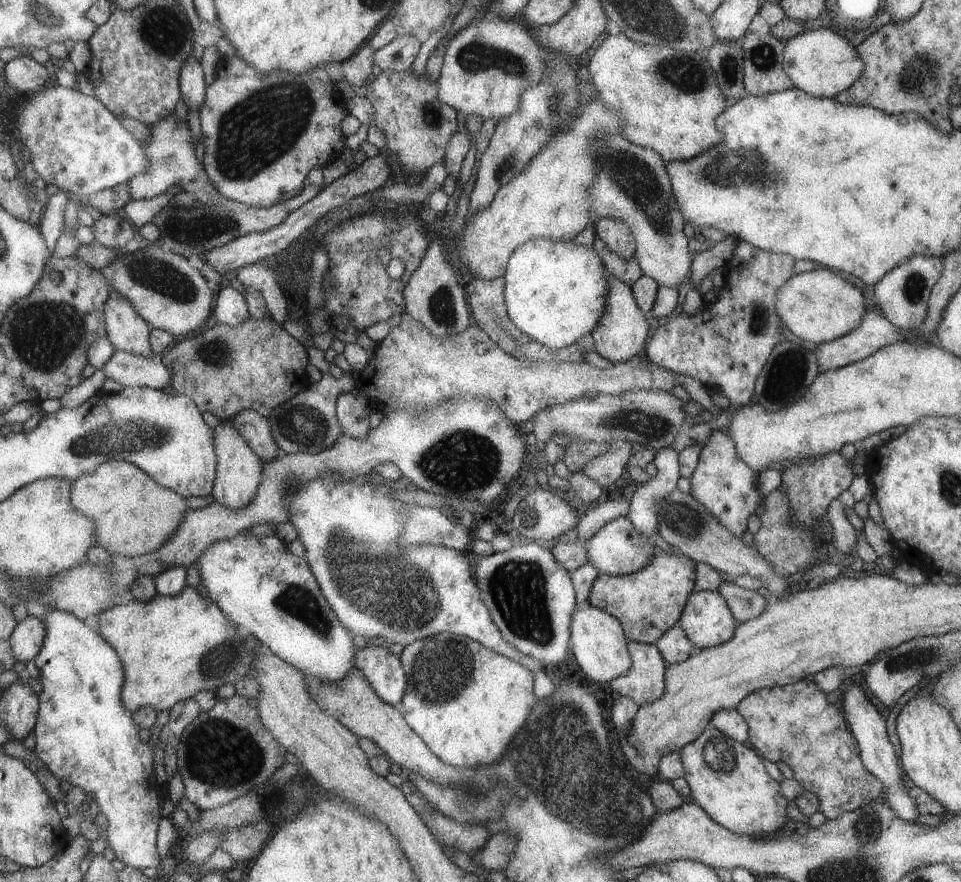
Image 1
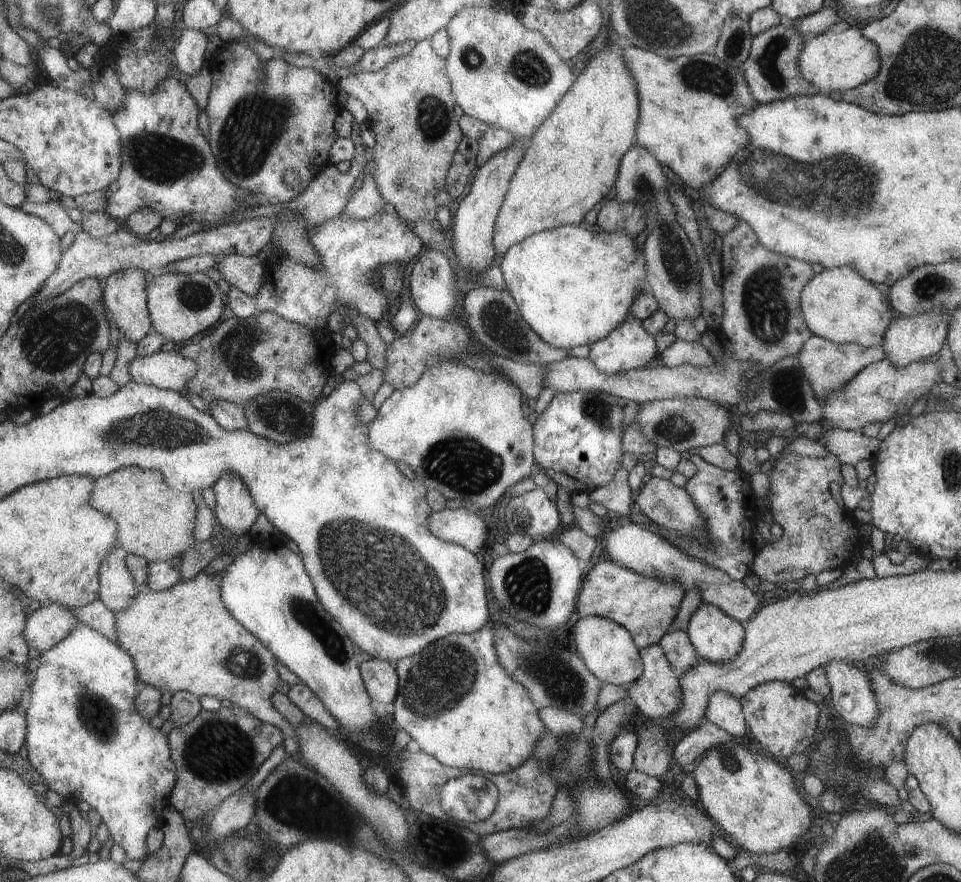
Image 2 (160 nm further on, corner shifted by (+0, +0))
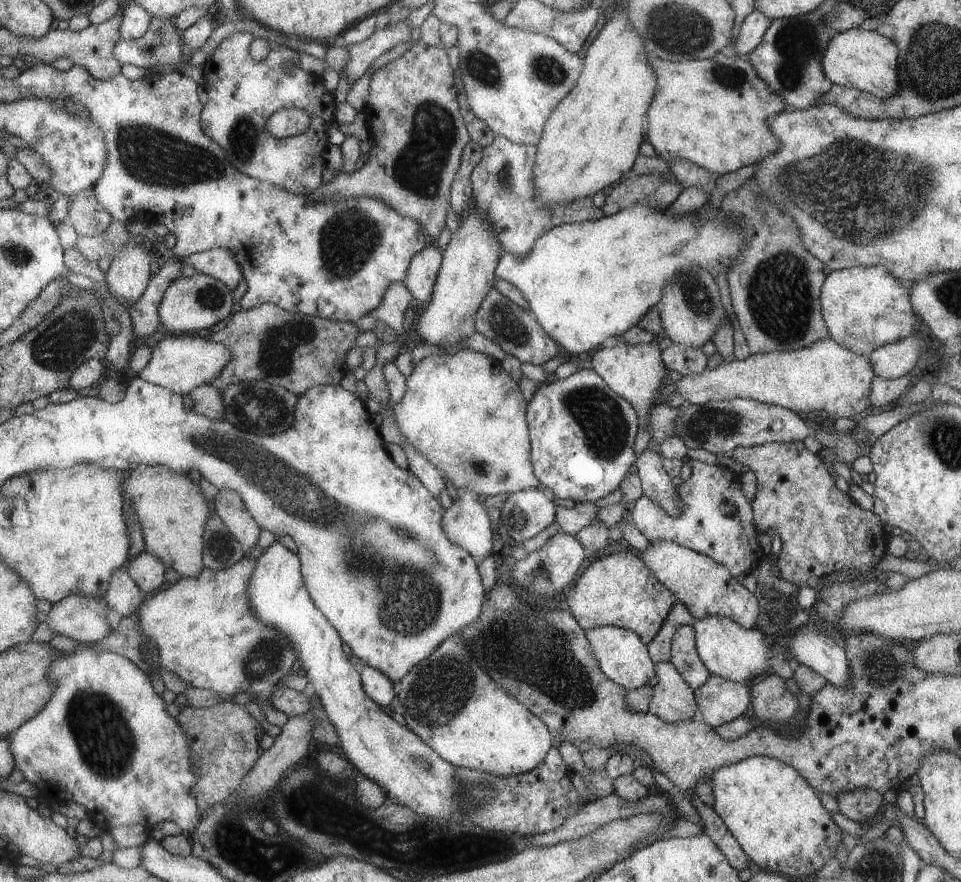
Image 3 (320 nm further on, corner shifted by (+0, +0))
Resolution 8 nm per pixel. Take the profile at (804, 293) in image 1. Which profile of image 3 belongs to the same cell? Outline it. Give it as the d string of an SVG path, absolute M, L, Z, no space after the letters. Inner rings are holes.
M851 266L831 271L819 290L819 312L826 322L828 338L858 356L868 356L881 346L906 338L919 328L907 294L883 266Z

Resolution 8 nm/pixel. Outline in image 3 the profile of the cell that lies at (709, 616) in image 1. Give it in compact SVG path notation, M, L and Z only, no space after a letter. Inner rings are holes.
M709 614L705 618L695 619L691 624L694 628L695 650L703 667L717 677L730 682L749 684L766 674L777 674L783 679L794 676L795 660L787 660L777 646L777 640L769 640L759 630L745 629L729 618Z

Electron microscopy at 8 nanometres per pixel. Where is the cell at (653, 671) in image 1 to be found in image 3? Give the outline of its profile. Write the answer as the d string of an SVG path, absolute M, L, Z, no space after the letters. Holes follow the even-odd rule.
M668 662L654 663L658 680L651 690L648 713L665 723L687 721L698 716L697 700L682 676Z

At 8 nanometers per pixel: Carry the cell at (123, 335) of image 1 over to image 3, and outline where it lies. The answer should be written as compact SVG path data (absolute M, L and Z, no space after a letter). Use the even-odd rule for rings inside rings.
M141 243L123 246L112 260L107 272L108 283L113 296L131 308L145 291L149 280L149 254L141 250Z

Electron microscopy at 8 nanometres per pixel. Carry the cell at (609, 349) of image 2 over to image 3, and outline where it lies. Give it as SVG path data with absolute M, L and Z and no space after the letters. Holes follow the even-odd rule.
M617 339L614 346L599 348L591 356L591 366L595 374L599 375L613 390L615 394L621 395L623 399L631 404L631 407L637 412L638 429L634 439L635 458L641 456L641 452L646 449L650 439L649 434L649 412L655 406L657 390L661 384L661 378L665 376L665 368L662 358L659 358L659 348L652 343L646 344L627 344Z

